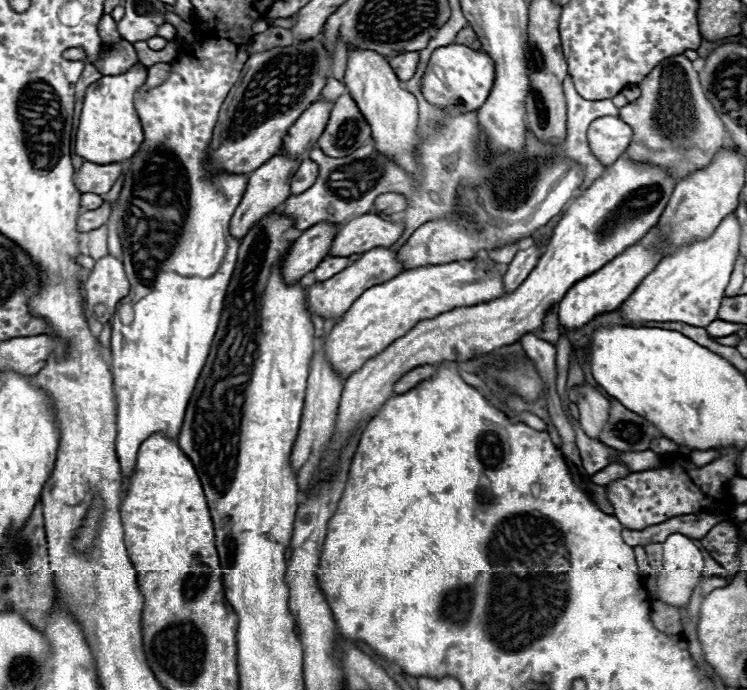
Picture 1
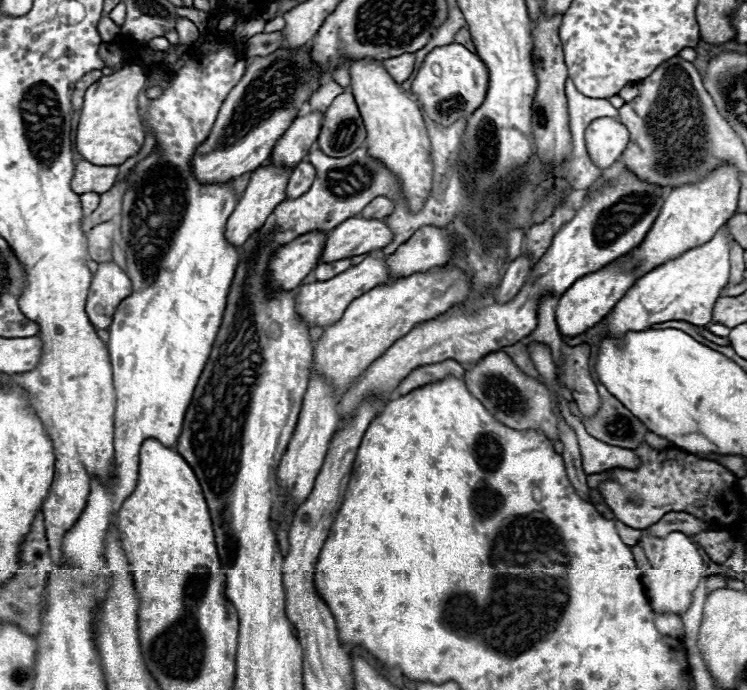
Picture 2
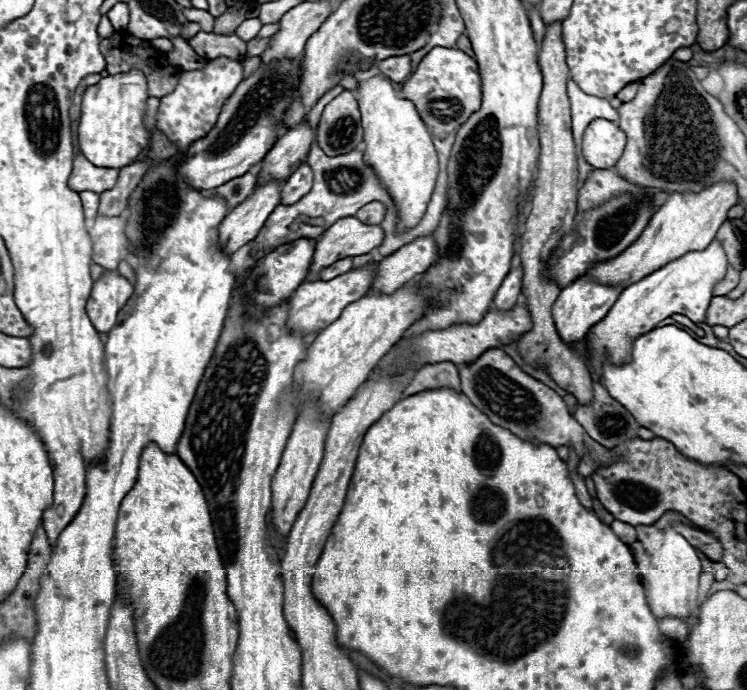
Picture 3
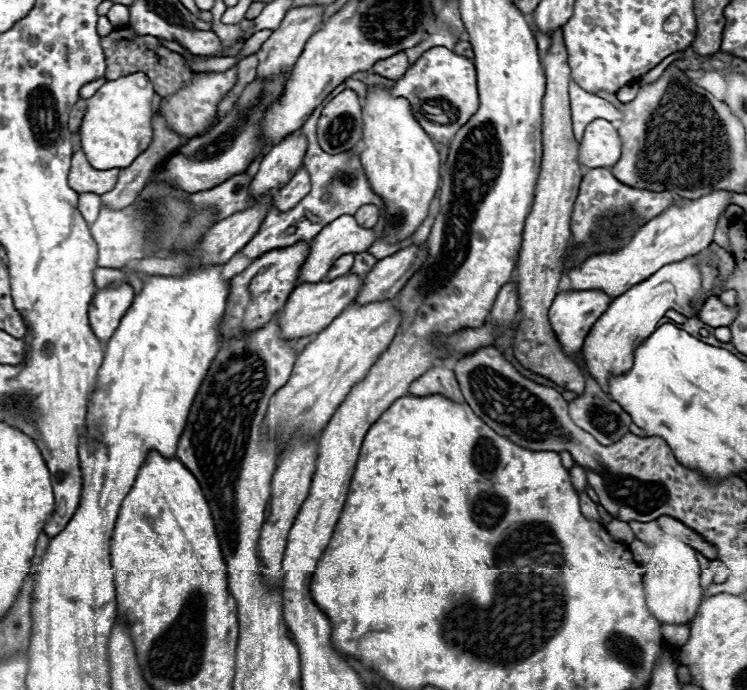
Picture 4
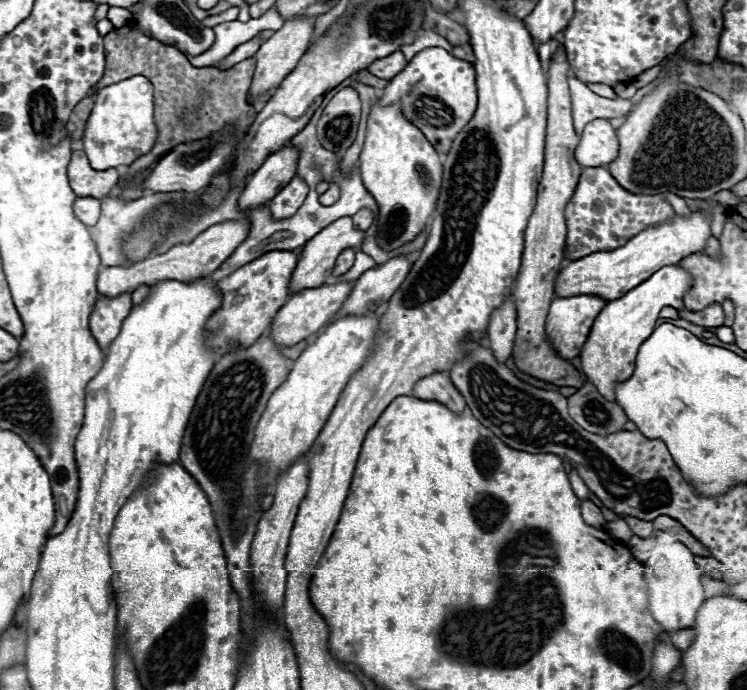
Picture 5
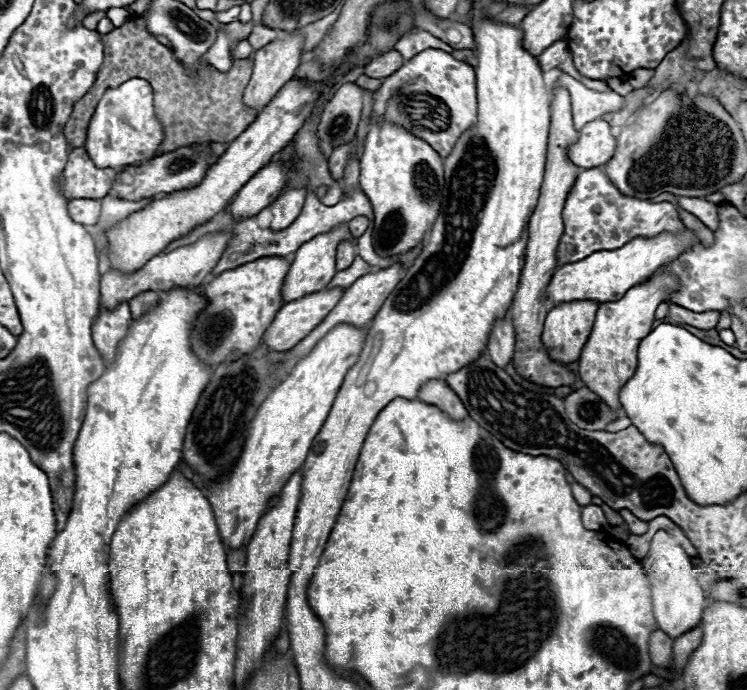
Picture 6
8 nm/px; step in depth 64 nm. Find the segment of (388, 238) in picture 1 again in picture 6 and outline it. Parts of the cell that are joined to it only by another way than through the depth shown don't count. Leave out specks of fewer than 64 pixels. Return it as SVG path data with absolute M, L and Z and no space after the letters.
M340 224L338 228L334 228L332 232L328 234L320 234L316 238L312 238L310 242L302 244L296 252L294 252L294 262L284 278L284 284L282 284L282 300L284 302L292 302L292 300L300 300L308 294L314 294L314 292L320 292L324 290L330 280L332 280L332 274L336 274L336 262L334 262L334 256L336 256L336 246L344 240L344 238L352 238L352 234L348 232L348 226L346 224Z

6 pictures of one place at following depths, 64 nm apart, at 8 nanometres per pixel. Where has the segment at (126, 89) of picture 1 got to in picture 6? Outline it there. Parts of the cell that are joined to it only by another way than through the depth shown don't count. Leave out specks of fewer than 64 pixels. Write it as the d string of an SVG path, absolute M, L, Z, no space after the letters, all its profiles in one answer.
M132 78L120 84L116 90L108 90L104 94L90 120L84 148L98 168L120 168L154 158L162 140L164 130L154 112L152 88L146 80Z

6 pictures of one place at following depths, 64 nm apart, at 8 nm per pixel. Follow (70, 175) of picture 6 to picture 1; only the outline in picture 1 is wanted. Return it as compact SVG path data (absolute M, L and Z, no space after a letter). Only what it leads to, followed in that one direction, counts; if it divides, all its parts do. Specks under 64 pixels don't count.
M84 162L82 168L76 172L74 184L76 184L80 194L86 194L88 190L92 190L94 194L108 194L112 184L116 182L120 170L122 170L120 164L104 164L104 166L100 166L100 164Z

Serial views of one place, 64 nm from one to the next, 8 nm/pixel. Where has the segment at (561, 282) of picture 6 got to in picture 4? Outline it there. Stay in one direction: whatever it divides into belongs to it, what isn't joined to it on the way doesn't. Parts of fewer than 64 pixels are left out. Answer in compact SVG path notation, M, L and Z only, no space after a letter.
M716 190L704 198L686 200L682 206L670 206L664 214L660 214L660 218L654 218L652 222L644 224L624 248L612 254L594 254L582 264L566 270L566 276L570 278L568 290L602 290L604 294L616 298L624 294L624 290L636 286L636 282L642 282L644 278L652 276L656 270L660 270L660 266L680 262L686 256L704 252L712 242L718 216L730 204L728 200L728 190Z

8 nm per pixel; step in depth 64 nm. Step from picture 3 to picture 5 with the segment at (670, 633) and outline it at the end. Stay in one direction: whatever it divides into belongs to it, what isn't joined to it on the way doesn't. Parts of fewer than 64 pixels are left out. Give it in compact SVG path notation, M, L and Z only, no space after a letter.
M689 628L672 632L670 638L672 638L672 644L674 644L680 652L684 652L684 650L688 650L688 646L692 646L692 642L694 642L694 638L696 638L696 630Z

